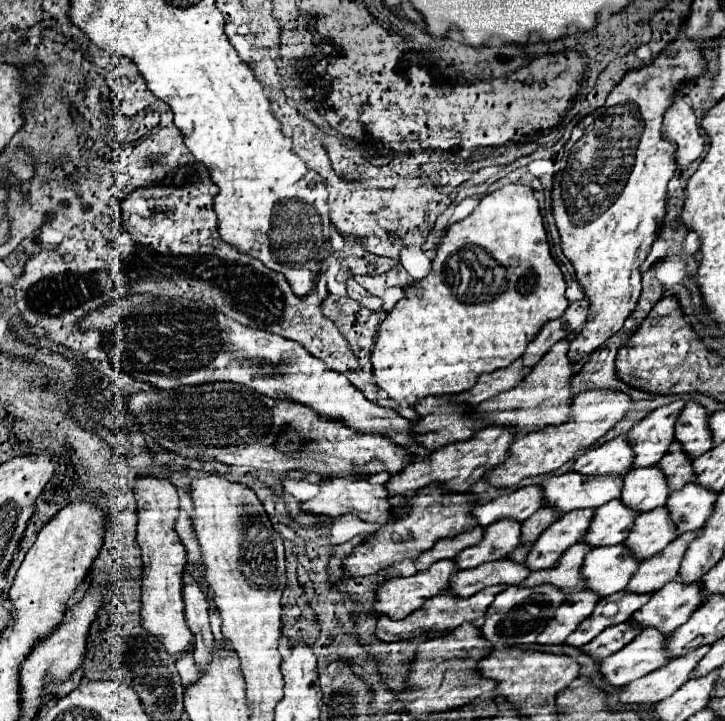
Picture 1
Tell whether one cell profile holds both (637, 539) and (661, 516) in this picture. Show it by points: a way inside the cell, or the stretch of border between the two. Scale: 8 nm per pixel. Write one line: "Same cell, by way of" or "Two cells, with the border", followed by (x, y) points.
Same cell, by way of (650, 538)

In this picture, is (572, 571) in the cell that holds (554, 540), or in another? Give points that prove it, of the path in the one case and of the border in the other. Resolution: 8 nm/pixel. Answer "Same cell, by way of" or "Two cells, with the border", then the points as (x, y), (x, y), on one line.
Two cells, with the border (531, 571), (540, 571), (544, 568), (554, 567), (560, 556), (571, 545), (583, 541)

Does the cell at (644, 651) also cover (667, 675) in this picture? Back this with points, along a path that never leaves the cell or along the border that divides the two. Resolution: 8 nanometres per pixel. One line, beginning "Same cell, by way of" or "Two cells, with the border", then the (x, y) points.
Two cells, with the border (624, 687), (630, 684), (630, 682), (638, 680), (638, 678), (642, 678), (642, 676), (658, 670), (662, 666), (666, 666), (672, 658)

